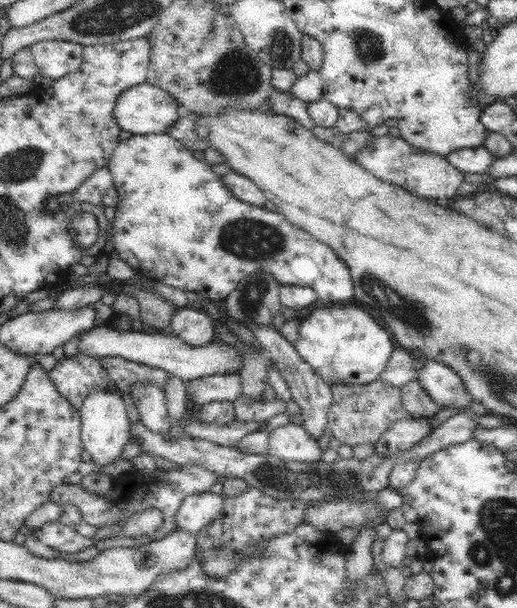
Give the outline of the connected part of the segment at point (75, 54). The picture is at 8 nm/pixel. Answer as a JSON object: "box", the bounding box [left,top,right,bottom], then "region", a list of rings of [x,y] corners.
{"box":[30,40,84,81],"region":[[[44,40],[30,46],[38,72],[53,81],[79,70],[84,48],[73,42]]]}

